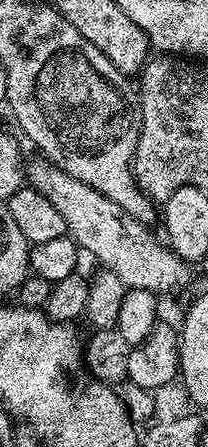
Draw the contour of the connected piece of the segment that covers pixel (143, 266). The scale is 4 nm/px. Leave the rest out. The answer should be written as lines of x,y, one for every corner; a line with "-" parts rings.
45,165
35,173
33,187
48,197
52,205
64,217
66,229
71,239
83,252
95,255
107,271
116,273
129,290
150,290
158,297
169,291
178,291
190,283
191,264
185,263
169,246
154,240
154,235
145,223
138,223
133,217
114,204
107,195
84,185
58,167

